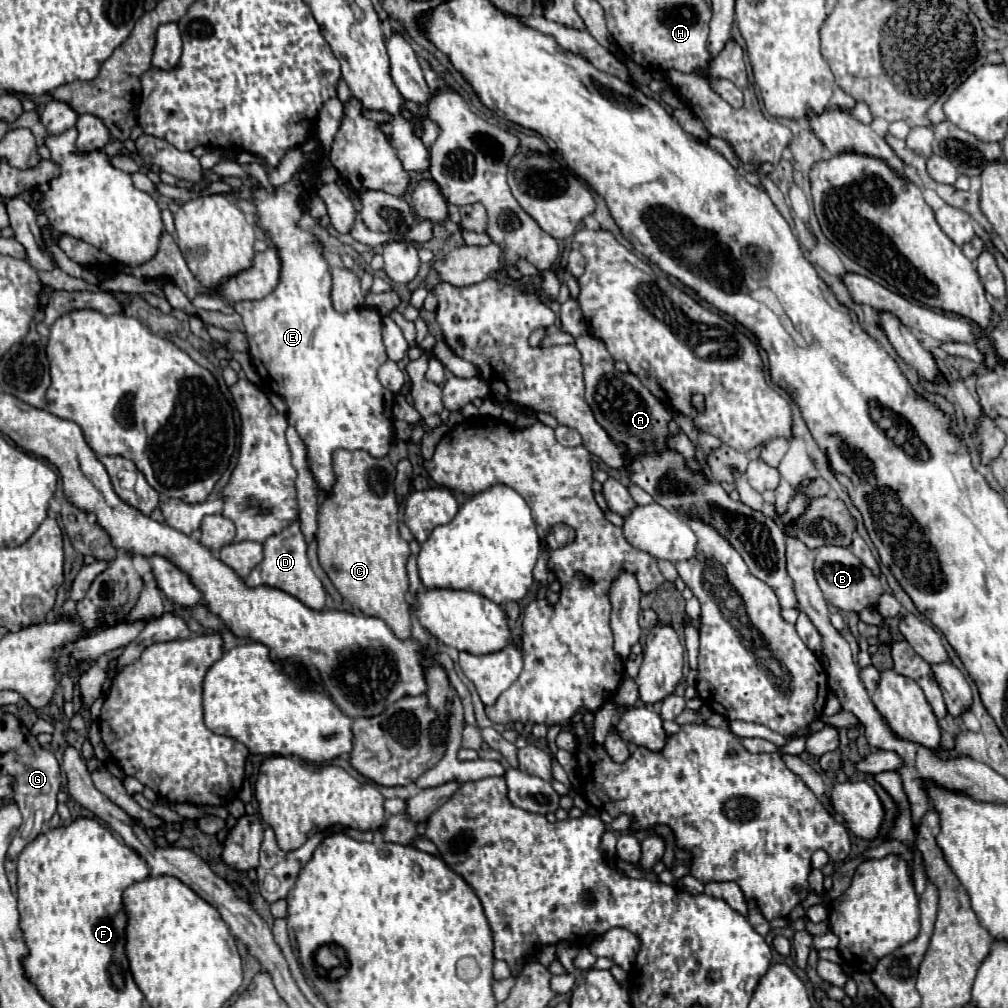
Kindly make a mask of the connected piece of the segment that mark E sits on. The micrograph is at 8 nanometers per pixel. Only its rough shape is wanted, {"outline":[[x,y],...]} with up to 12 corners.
{"outline":[[318,163],[254,191],[280,285],[234,307],[328,497],[336,449],[388,455],[374,309],[336,313],[298,227]]}

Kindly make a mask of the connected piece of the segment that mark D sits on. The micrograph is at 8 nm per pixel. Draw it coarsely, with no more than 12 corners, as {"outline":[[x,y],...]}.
{"outline":[[300,523],[264,541],[248,587],[270,585],[324,609]]}

